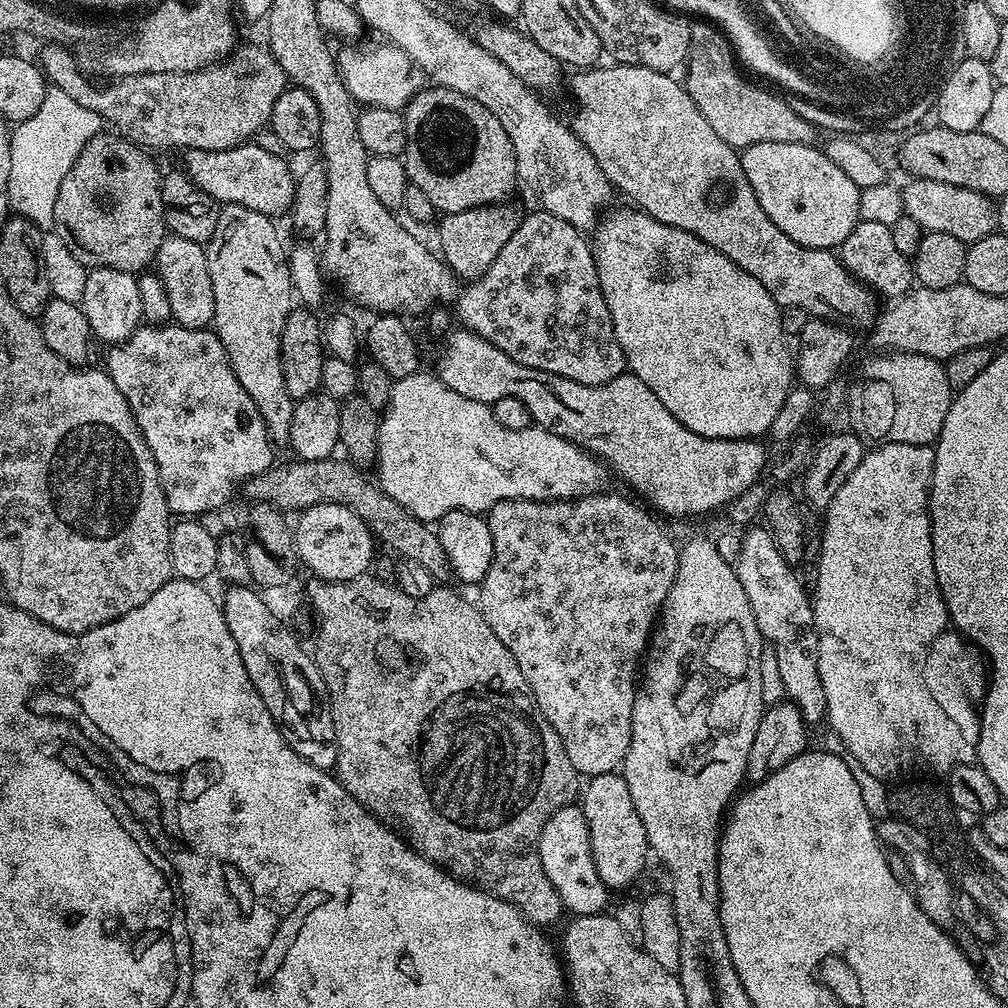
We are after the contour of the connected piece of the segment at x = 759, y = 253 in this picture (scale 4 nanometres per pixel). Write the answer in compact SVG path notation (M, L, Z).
M613 63L611 65L612 68L600 67L593 66L581 71L579 74L573 75L576 77L572 80L572 96L576 99L577 112L576 117L570 120L570 127L576 133L578 139L590 150L590 154L594 154L602 174L606 174L606 178L617 193L625 192L633 200L629 201L639 211L648 213L658 222L669 224L678 230L686 230L690 234L697 236L702 242L709 244L711 248L716 248L722 254L726 254L726 258L730 258L730 262L734 262L742 270L746 270L751 276L758 278L758 282L762 282L762 286L766 286L766 290L772 295L774 302L780 305L781 309L801 308L808 312L809 317L819 318L824 322L839 321L843 327L849 330L857 330L856 328L871 330L875 328L878 319L878 307L876 308L877 293L873 292L861 280L856 279L849 272L847 266L840 261L839 255L835 251L827 248L807 248L802 246L798 242L794 242L794 238L782 234L782 230L778 230L778 226L774 226L774 222L768 217L766 210L762 210L762 202L758 202L758 198L754 194L754 186L750 186L750 182L742 170L740 152L726 142L722 142L722 138L718 138L718 134L714 134L714 126L710 126L710 122L706 122L706 118L702 118L694 98L690 98L687 87L681 81L679 84L675 80L677 78L675 75L659 72L658 70L650 70L642 66L634 66L633 64Z

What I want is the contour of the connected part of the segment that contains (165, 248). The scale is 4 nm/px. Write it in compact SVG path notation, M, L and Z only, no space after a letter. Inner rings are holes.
M165 235L154 261L154 268L166 286L170 298L172 320L182 328L207 329L214 318L214 286L210 286L210 270L205 245L190 242L190 238Z

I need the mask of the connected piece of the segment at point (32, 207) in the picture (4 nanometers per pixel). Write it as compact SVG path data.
M55 86L49 87L48 93L42 98L42 106L38 106L38 114L34 118L19 121L11 129L12 141L10 142L10 182L8 183L8 206L15 215L33 220L42 230L52 228L54 222L54 202L58 202L58 186L62 186L62 178L70 174L78 154L90 142L90 138L101 135L102 121L94 110L76 102L66 90Z

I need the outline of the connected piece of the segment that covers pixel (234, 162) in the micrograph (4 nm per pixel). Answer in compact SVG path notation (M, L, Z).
M255 142L217 152L203 152L197 148L190 148L183 156L183 171L221 205L246 206L246 210L258 210L258 214L266 214L273 218L280 218L283 212L285 215L291 209L292 199L296 196L297 177L294 172L292 176L284 156L270 154L270 150L262 150Z

